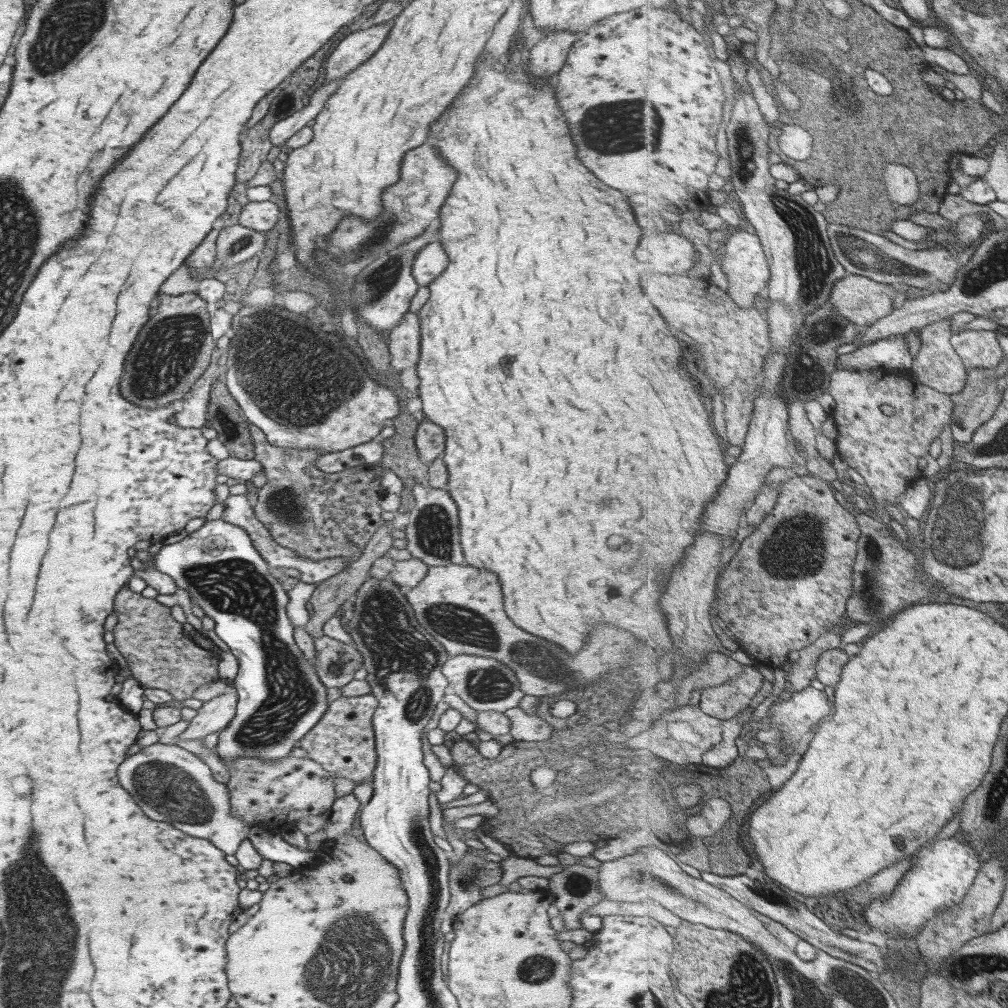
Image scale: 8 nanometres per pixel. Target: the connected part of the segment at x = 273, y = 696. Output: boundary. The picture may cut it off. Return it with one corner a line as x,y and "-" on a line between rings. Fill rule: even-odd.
224,517
213,521
205,521
202,526
186,535
183,539
173,544
162,545
161,549
153,556
152,561
154,562
155,568
171,578
176,588
185,590
190,600
193,600
203,610
203,614
213,620
213,632
215,632
215,636
229,648
229,652
236,658
238,668
234,679
230,683
230,686
233,687
237,695
236,711
229,724
218,733
215,754
217,754
217,757
223,762
224,766
229,766
235,758
255,758
262,762
275,762
275,760
287,758
294,747
300,746
298,744
300,738
321,718
321,715
327,708
328,702
325,701
325,686
322,685
322,682
319,682
314,666
311,661
303,658
301,650
296,647
294,638
292,637
293,627
289,623
287,615
285,615
285,604
288,601
286,590
283,590
279,582
269,575
269,571
267,571
268,564
254,550
246,531
240,526
235,526
227,522

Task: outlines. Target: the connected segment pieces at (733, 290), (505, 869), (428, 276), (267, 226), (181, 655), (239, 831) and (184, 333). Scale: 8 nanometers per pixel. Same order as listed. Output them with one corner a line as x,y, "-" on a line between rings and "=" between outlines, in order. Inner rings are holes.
738,230
716,252
721,270
727,277
728,294
737,304
743,304
743,300
756,300
759,292
767,289
767,284
771,279
771,268
769,268
766,250
761,239
757,234
-
722,249
725,251
722,251
=
510,854
506,859
500,860
501,878
499,884
506,888
516,878
524,876
539,876
548,878
550,875
560,872
563,866
541,866
534,859
525,859
=
438,241
417,251
411,263
411,277
417,287
427,287
447,268
447,255
=
267,200
248,201
240,209
237,225
262,233
265,230
271,230
278,219
277,216
279,216
279,209
275,203
=
121,586
115,593
112,610
117,622
112,629
113,646
117,648
126,660
130,675
138,680
142,688
161,688
168,692
175,700
191,698
193,691
201,684
218,680
218,657
210,650
203,649
193,643
191,637
183,633
181,623
177,623
169,614
169,607
157,603
155,599
143,597
140,593
133,592
128,586
=
157,742
141,748
136,754
131,754
119,764
117,779
146,818
153,822
165,822
189,836
208,840
224,854
233,855
239,843
248,834
247,826
241,821
241,817
231,812
227,784
215,782
209,768
197,756
174,744
=
185,292
179,296
158,294
159,306
143,324
133,342
123,374
119,380
121,396
143,409
161,409
179,400
209,365
214,341
209,336
212,307
196,293

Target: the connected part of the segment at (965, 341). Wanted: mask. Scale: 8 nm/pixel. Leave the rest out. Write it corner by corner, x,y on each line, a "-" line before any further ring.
981,330
960,332
951,338
951,346
963,359
967,370
974,368
995,369
1005,360
1003,348
996,332

